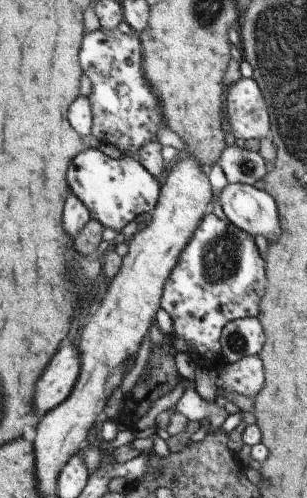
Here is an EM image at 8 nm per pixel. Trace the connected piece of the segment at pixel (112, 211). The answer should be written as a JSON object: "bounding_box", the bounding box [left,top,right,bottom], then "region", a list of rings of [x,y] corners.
{"bounding_box":[67,149,160,233],"region":[[[83,149],[71,159],[67,167],[67,185],[75,197],[87,209],[88,217],[98,220],[103,227],[110,227],[120,233],[121,228],[137,215],[153,210],[160,185],[138,162],[129,156],[110,159],[98,149]]]}

